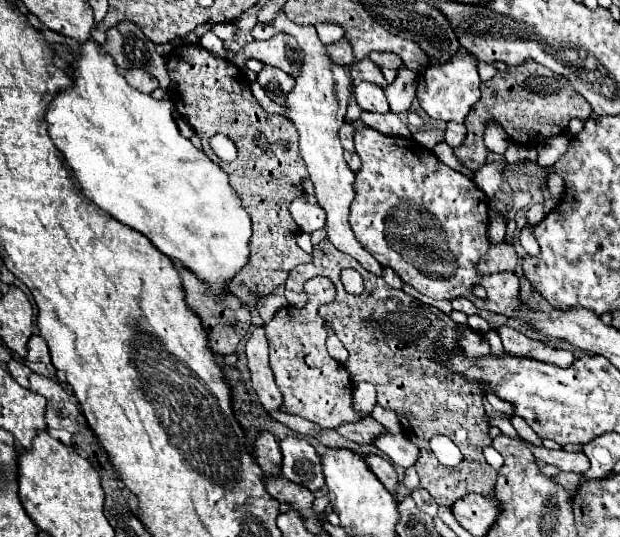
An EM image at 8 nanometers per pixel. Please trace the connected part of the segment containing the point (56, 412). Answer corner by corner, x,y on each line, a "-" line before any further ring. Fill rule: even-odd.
31,373
29,377
29,389
43,395
47,399
47,413
45,413
45,421
49,425
49,429
65,429
69,433
77,433
79,431
79,407
75,403
75,399
53,379
41,377
37,373

